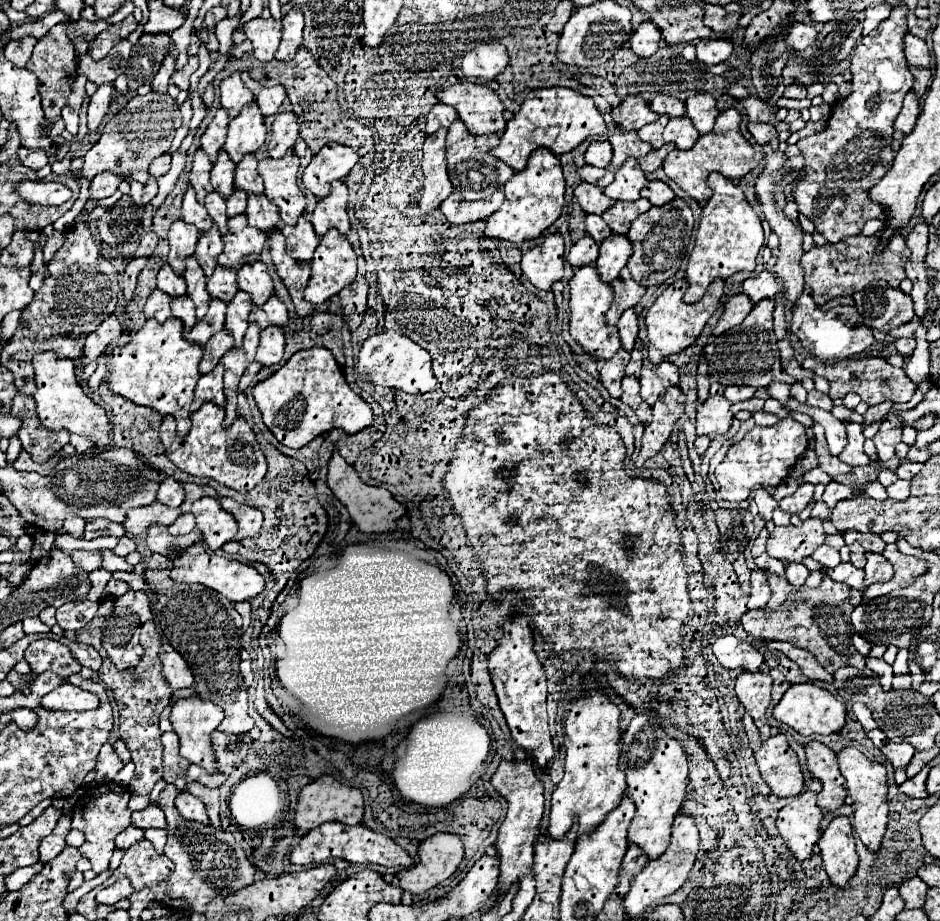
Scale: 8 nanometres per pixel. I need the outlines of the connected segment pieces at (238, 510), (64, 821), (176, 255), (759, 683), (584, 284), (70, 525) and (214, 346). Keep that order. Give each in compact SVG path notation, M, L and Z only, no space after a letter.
M228 497L220 499L220 505L222 505L224 511L232 513L232 517L238 523L238 533L236 533L234 541L242 541L246 537L254 537L260 531L260 527L262 527L262 513L258 509L240 505L240 503L236 503L234 499L228 499Z
M64 813L60 819L58 819L58 825L54 827L54 831L48 835L48 837L44 837L44 841L40 843L40 847L38 847L38 851L40 851L40 863L48 863L50 859L54 859L56 855L60 855L62 853L62 849L66 847L66 843L64 843L64 837L68 835L68 831L70 831L70 815L68 813Z
M174 221L168 233L168 241L170 241L170 253L168 253L168 265L172 265L172 269L178 275L184 275L184 267L186 267L186 259L190 255L194 255L194 247L198 241L200 233L196 231L196 227L184 223L184 221Z
M742 671L736 679L736 695L740 703L744 705L744 709L752 715L762 741L770 737L770 725L766 721L766 709L770 705L770 691L772 691L772 679L768 673Z
M586 265L576 271L576 275L568 281L570 287L570 335L572 339L582 347L582 351L594 359L608 361L616 355L616 351L622 347L618 337L618 327L610 327L604 321L606 311L610 309L614 291L610 285L600 281L598 271L594 267Z
M68 515L68 519L64 521L64 527L60 529L60 533L70 533L70 535L82 539L82 537L84 537L84 525L86 525L84 519L80 519L78 515L76 515L76 517L74 517L74 515L72 515L72 517Z
M218 331L206 345L204 345L204 357L200 361L200 375L206 375L210 373L218 363L220 359L224 357L226 351L230 351L234 347L234 341L232 337L226 333L226 331Z

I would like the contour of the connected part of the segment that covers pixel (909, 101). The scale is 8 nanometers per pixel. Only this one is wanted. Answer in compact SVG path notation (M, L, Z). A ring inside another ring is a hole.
M908 91L906 97L904 97L904 107L902 107L902 111L900 111L900 115L894 123L894 129L908 135L914 129L914 123L918 119L918 115L920 115L920 99L914 91Z

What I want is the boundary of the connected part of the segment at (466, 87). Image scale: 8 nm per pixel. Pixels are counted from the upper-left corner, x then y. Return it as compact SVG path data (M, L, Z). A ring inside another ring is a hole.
M462 81L438 91L436 97L440 103L452 105L458 111L458 117L464 121L466 129L472 135L500 135L506 127L506 121L502 117L504 105L488 85Z

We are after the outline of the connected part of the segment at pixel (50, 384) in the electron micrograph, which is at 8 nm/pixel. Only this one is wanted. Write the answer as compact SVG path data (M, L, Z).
M44 351L40 355L32 357L34 365L34 381L36 381L36 411L42 421L42 425L50 431L60 431L66 429L70 433L86 435L90 437L98 447L110 443L110 423L106 417L106 411L96 405L82 389L78 377L76 377L76 367L70 359L60 359L54 351Z

